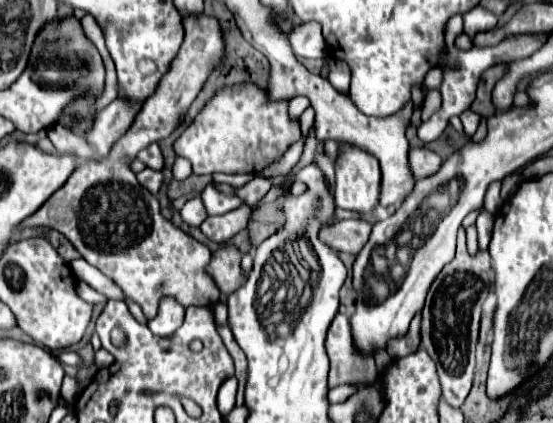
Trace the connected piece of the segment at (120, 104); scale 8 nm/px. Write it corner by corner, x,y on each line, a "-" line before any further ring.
124,97
114,99
106,109
96,115
96,121
86,135
86,141
90,145
96,145
96,151
100,155
108,155
110,145
116,143
130,129
140,107
140,101
126,101

